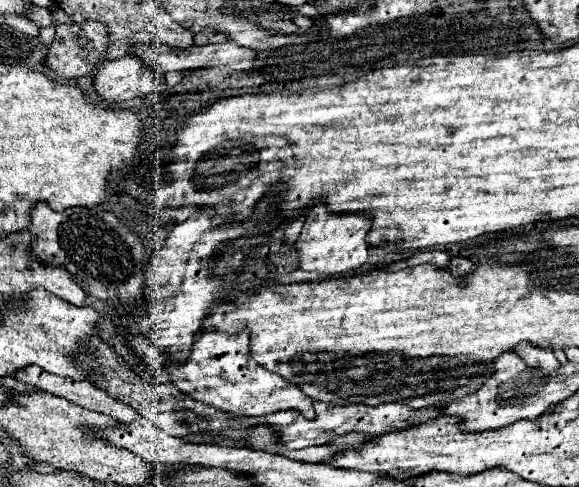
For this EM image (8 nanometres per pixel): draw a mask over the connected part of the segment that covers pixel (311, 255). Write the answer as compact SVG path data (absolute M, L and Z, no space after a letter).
M316 203L310 207L306 215L304 229L296 241L300 253L300 269L304 271L320 271L324 275L346 273L350 269L358 269L366 263L368 257L368 243L366 235L372 227L372 219L360 213L330 213L328 205Z

